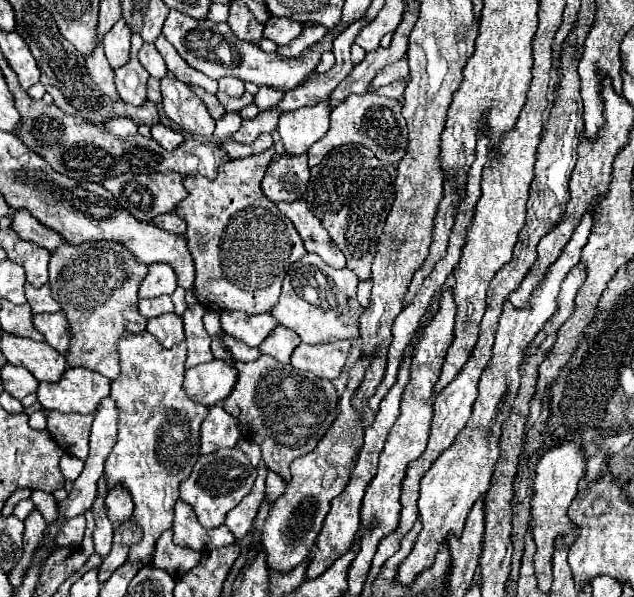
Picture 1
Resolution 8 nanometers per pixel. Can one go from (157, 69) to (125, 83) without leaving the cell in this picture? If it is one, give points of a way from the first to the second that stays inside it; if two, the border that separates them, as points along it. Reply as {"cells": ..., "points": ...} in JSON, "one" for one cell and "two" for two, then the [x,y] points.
{"cells":"two","points":[[145,42],[142,45],[142,48],[138,51],[137,58],[138,61],[142,64],[142,67],[144,67],[144,69],[148,71],[150,77]]}

